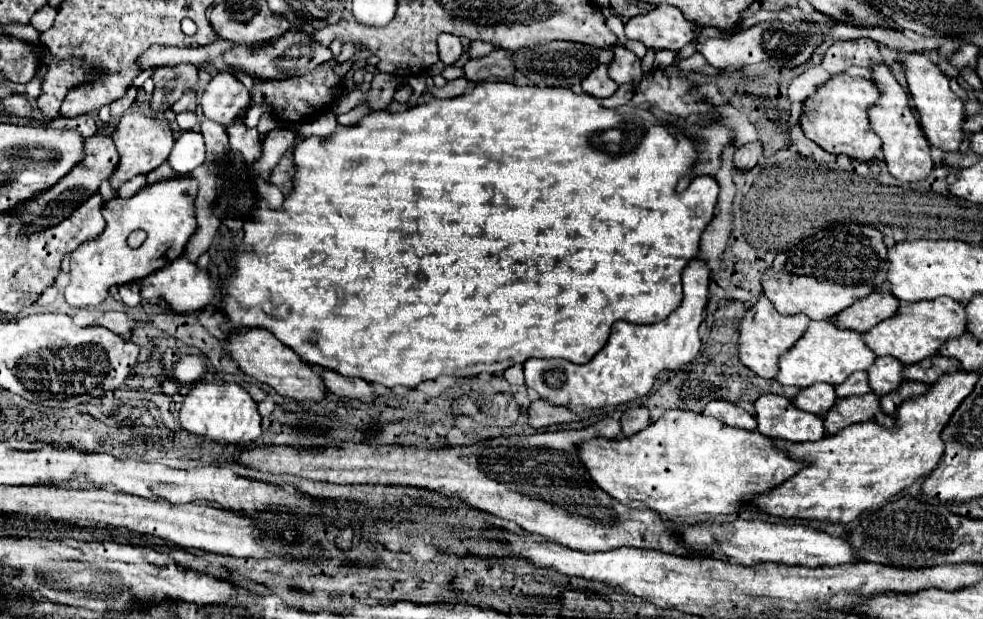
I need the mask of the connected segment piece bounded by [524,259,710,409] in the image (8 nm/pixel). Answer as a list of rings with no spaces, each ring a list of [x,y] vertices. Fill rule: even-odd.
[[[694,259],[686,265],[686,277],[682,277],[682,281],[684,301],[668,319],[654,325],[616,321],[604,349],[586,365],[574,365],[566,359],[528,359],[524,363],[526,385],[554,405],[582,405],[592,409],[622,405],[644,397],[662,371],[688,365],[698,355],[702,345],[698,327],[702,323],[702,309],[708,301],[710,269],[706,269],[700,259]]]

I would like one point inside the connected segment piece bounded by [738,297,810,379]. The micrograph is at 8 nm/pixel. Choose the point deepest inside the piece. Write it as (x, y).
(764, 334)

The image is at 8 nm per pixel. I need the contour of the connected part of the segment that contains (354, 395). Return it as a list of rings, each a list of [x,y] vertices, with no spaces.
[[[322,371],[322,379],[324,379],[328,391],[332,391],[334,395],[348,397],[348,399],[358,399],[358,401],[364,401],[364,403],[370,403],[370,401],[376,399],[374,389],[362,379],[340,377],[334,371]]]

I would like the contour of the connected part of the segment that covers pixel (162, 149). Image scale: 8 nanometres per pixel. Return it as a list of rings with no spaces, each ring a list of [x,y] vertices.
[[[126,113],[120,119],[118,129],[116,129],[112,139],[114,139],[114,145],[120,153],[120,165],[109,179],[110,184],[116,191],[124,181],[128,181],[136,175],[146,175],[152,169],[156,169],[158,165],[162,165],[168,159],[168,155],[172,151],[172,145],[174,145],[174,135],[172,135],[170,125],[164,119],[160,121],[156,117],[146,117],[142,113]]]

